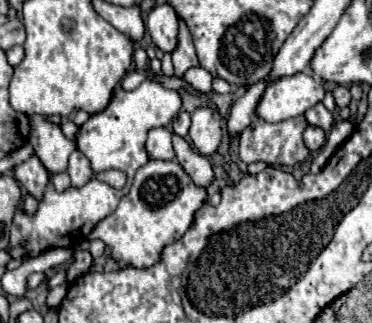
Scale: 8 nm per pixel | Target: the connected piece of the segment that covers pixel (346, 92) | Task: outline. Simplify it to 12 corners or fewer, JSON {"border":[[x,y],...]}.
{"border":[[336,85],[334,93],[336,105],[340,109],[350,105],[350,89]]}

